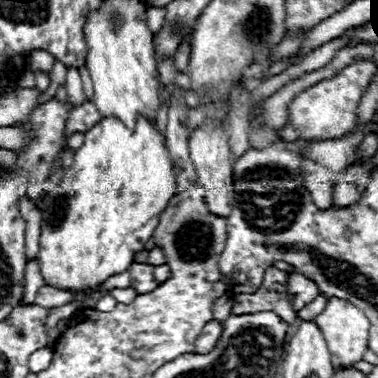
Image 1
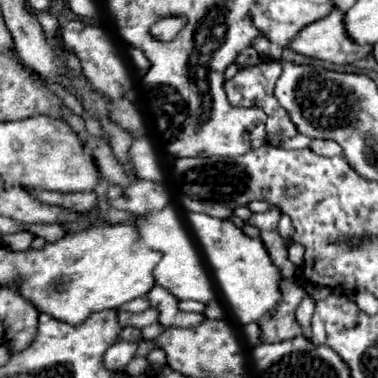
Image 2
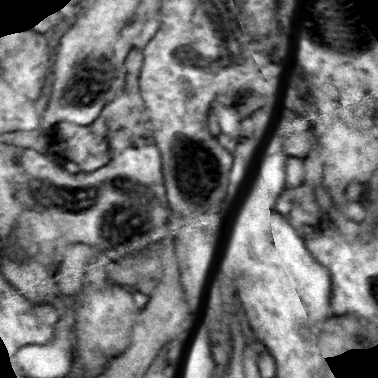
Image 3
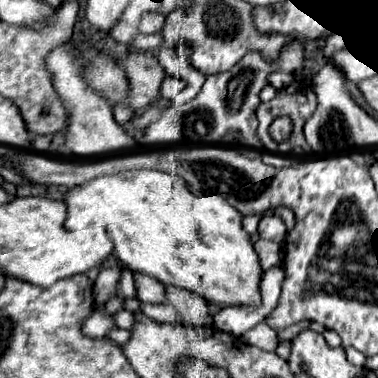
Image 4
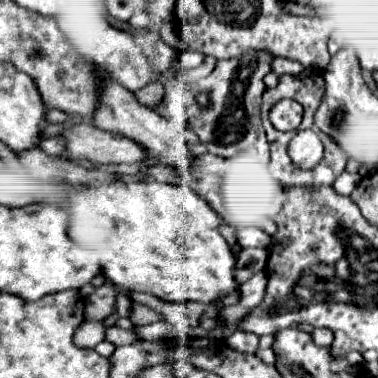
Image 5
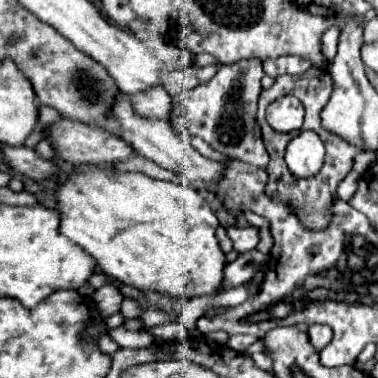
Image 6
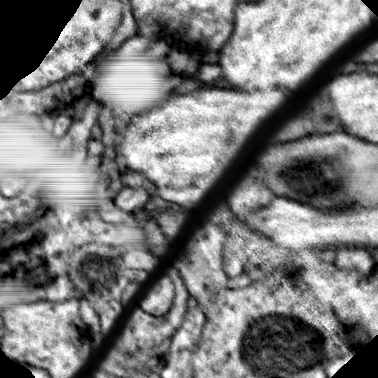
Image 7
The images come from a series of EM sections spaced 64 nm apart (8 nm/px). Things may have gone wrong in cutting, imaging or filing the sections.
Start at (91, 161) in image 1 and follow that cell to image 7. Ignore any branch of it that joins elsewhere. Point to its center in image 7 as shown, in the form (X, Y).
(203, 152)

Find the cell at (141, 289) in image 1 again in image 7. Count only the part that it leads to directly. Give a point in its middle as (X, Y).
(129, 199)

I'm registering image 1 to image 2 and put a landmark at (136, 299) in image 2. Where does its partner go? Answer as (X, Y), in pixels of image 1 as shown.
(91, 91)

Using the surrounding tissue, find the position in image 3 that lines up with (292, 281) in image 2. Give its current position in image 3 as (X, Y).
(272, 50)

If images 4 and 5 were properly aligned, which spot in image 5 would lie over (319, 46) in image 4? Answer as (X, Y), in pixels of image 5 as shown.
(327, 36)

